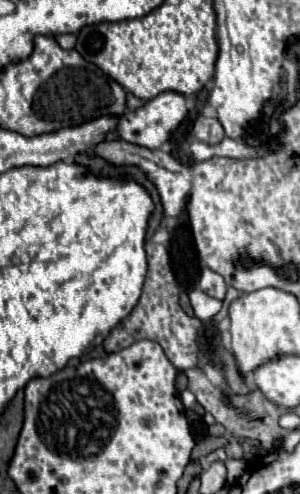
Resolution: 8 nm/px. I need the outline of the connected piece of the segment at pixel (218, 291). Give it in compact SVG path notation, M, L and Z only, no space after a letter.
M203 268L201 278L199 278L199 288L201 288L207 296L213 296L213 298L223 300L223 298L225 298L227 284L225 284L225 280L223 280L219 274L215 274L215 272L209 270L209 268Z

